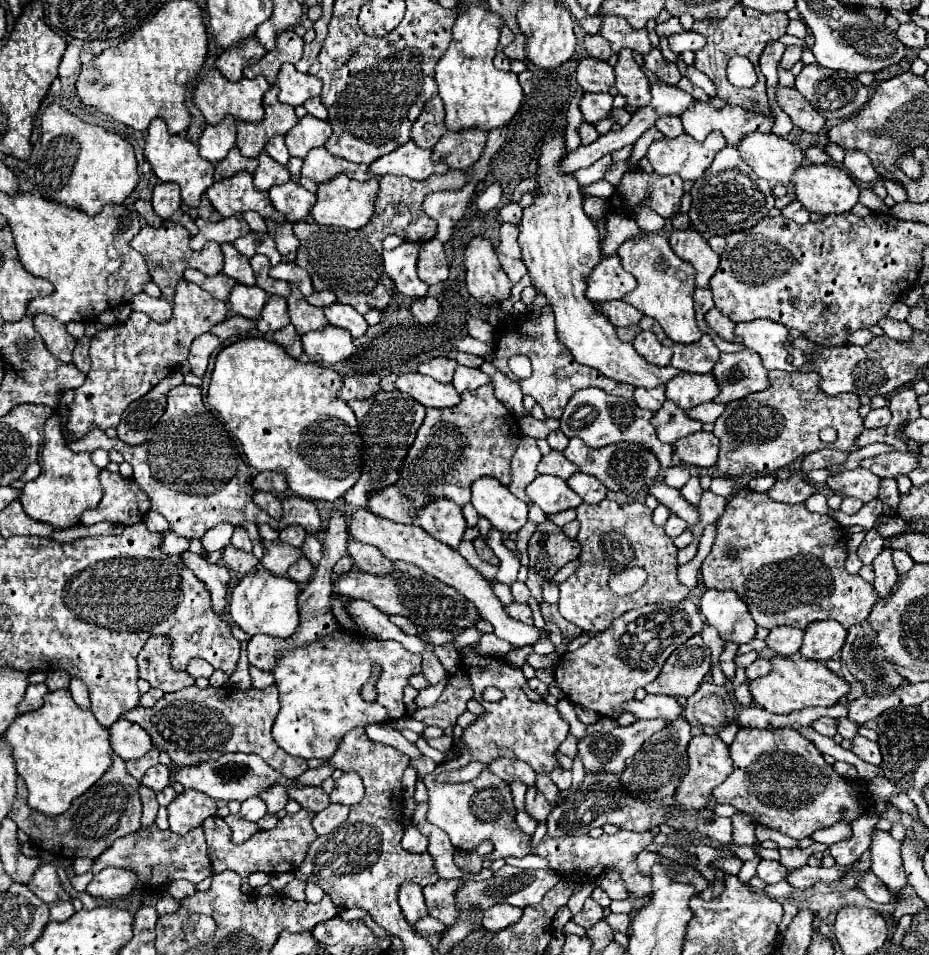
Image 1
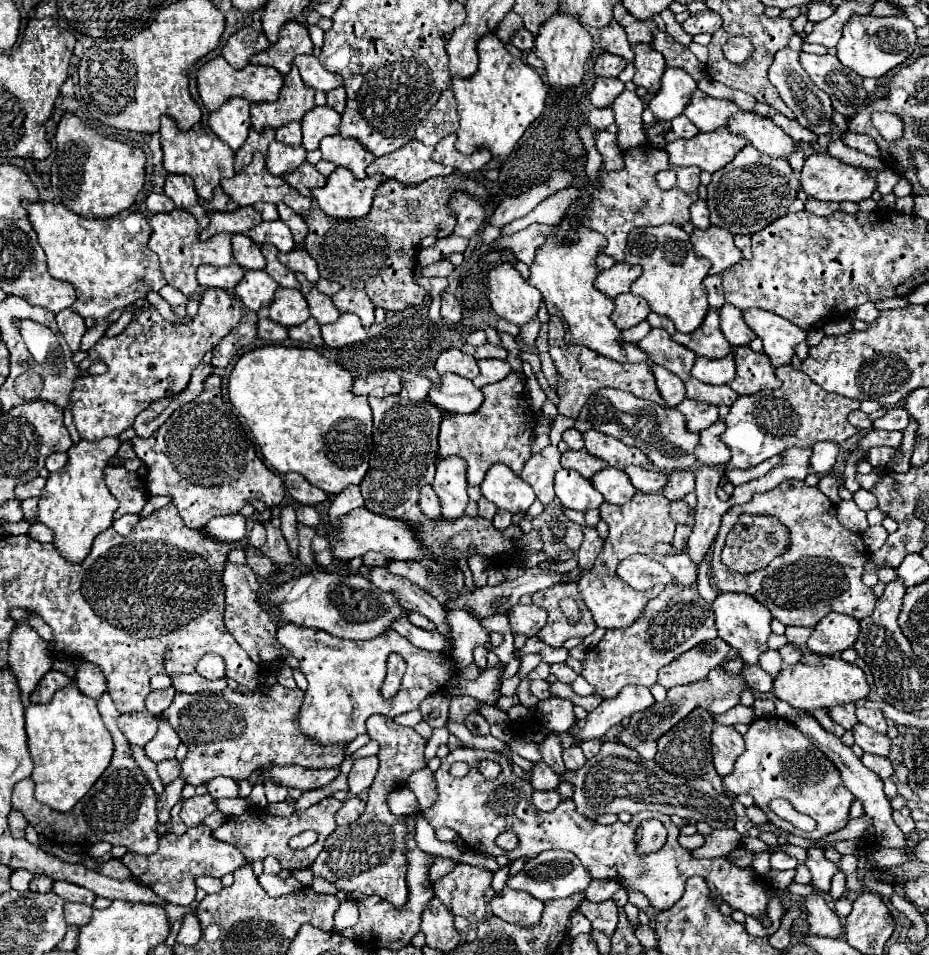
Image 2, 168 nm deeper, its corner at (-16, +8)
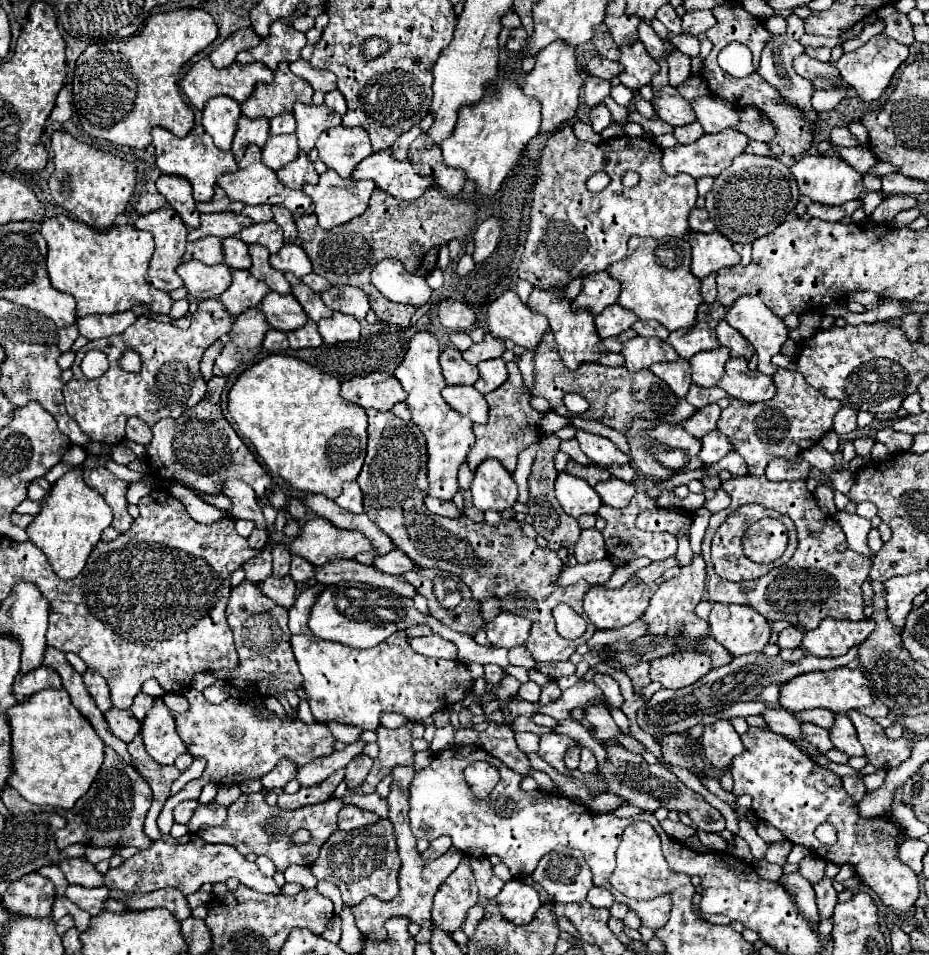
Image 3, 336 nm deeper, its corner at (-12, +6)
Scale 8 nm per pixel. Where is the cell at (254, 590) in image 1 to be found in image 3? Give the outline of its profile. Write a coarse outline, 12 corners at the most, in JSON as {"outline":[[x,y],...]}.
{"outline":[[360,582],[324,586],[308,616],[318,638],[374,648],[436,618]]}

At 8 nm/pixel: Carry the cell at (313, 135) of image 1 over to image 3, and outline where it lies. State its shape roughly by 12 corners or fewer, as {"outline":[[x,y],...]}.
{"outline":[[294,106],[296,136],[310,152],[318,136],[342,116],[322,106]]}

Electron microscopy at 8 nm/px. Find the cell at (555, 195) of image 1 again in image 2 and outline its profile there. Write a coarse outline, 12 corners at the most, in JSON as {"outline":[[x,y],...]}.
{"outline":[[580,226],[536,252],[528,282],[564,340],[616,362],[648,362],[620,342],[614,302],[594,288],[604,236]]}

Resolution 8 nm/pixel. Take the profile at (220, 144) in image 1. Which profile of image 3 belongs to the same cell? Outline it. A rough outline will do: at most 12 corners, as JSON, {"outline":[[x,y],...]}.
{"outline":[[228,96],[208,100],[202,126],[220,150],[230,150],[240,104]]}

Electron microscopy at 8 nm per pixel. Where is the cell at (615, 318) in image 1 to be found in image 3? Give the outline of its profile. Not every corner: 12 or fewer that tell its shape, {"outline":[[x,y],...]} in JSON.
{"outline":[[614,304],[596,316],[602,338],[628,330],[638,316]]}

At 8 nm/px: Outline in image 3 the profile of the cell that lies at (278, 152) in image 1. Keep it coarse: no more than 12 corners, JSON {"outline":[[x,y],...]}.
{"outline":[[292,114],[270,120],[270,134],[294,134]]}

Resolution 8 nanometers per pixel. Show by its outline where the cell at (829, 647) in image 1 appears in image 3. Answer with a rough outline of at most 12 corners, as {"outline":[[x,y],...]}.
{"outline":[[826,618],[804,634],[812,656],[840,656],[872,630],[870,620]]}

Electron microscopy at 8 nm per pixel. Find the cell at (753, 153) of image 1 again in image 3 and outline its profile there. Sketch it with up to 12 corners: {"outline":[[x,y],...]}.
{"outline":[[712,94],[692,102],[704,132],[740,124],[738,108]]}

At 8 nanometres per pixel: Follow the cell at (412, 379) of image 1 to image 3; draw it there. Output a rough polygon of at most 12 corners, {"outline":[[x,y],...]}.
{"outline":[[446,386],[442,398],[476,424],[488,404],[474,386]]}

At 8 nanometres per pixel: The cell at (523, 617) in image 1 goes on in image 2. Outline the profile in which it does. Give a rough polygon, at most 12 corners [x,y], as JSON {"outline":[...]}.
{"outline":[[534,604],[508,612],[512,634],[536,636],[546,614]]}

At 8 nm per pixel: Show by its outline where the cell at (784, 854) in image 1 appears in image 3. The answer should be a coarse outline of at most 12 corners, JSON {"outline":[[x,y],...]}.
{"outline":[[824,876],[814,884],[820,918],[834,912],[838,892],[832,878]]}

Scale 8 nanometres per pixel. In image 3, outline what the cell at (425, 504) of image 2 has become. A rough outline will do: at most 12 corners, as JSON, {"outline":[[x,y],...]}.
{"outline":[[426,496],[424,504],[432,514],[460,516],[454,502]]}

